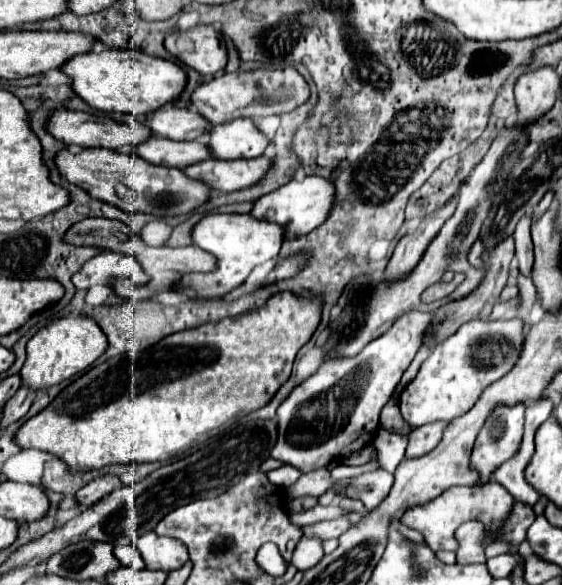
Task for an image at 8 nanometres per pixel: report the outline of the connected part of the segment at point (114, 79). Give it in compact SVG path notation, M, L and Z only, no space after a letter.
M104 50L88 52L88 56L74 56L62 72L72 78L72 90L88 106L102 112L130 114L134 118L172 104L186 88L186 72L176 62L134 50Z

